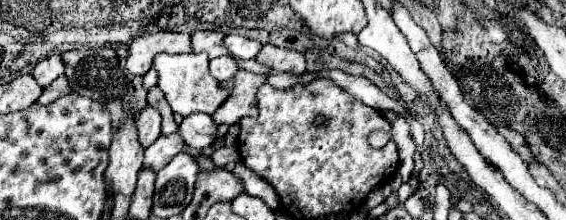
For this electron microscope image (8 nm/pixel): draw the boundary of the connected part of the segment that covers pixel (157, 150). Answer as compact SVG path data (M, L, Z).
M177 132L169 134L169 136L161 136L159 140L155 140L147 150L145 150L145 168L153 168L155 172L161 170L163 166L167 166L171 162L173 156L177 156L181 150L185 148L185 142Z

